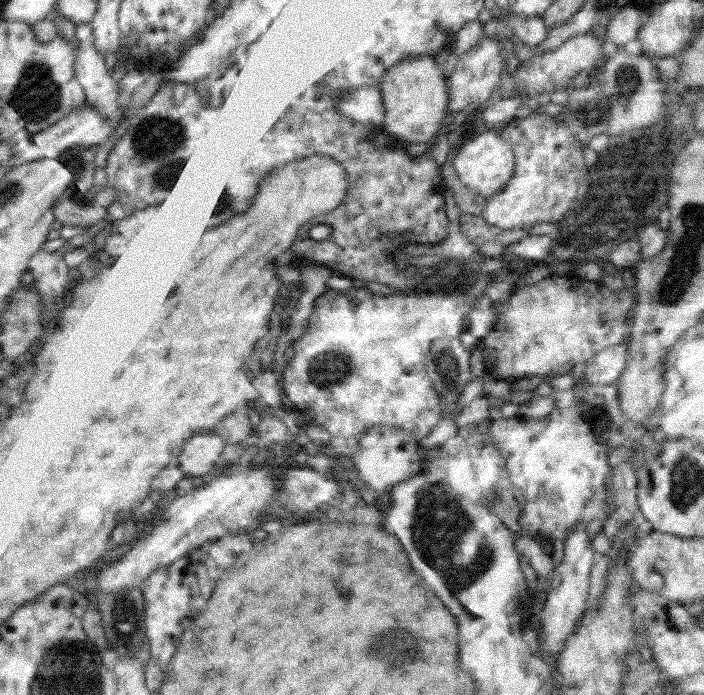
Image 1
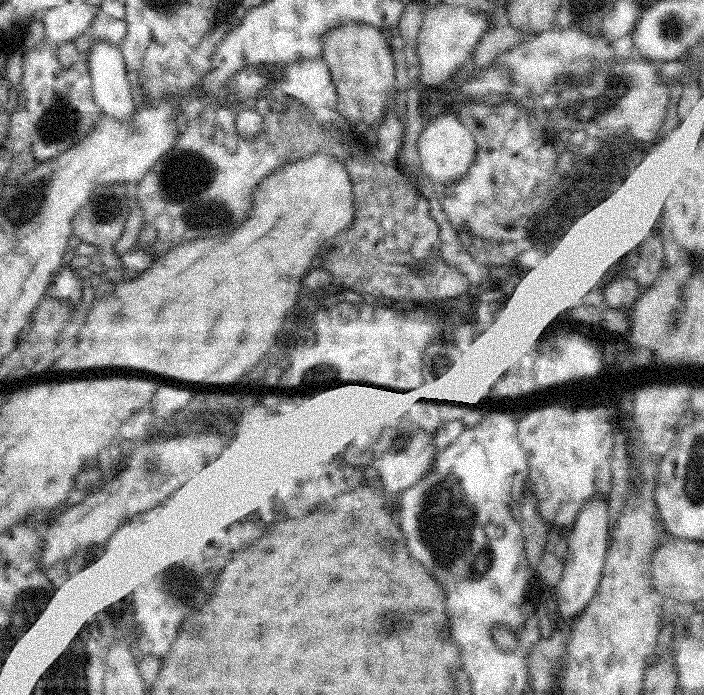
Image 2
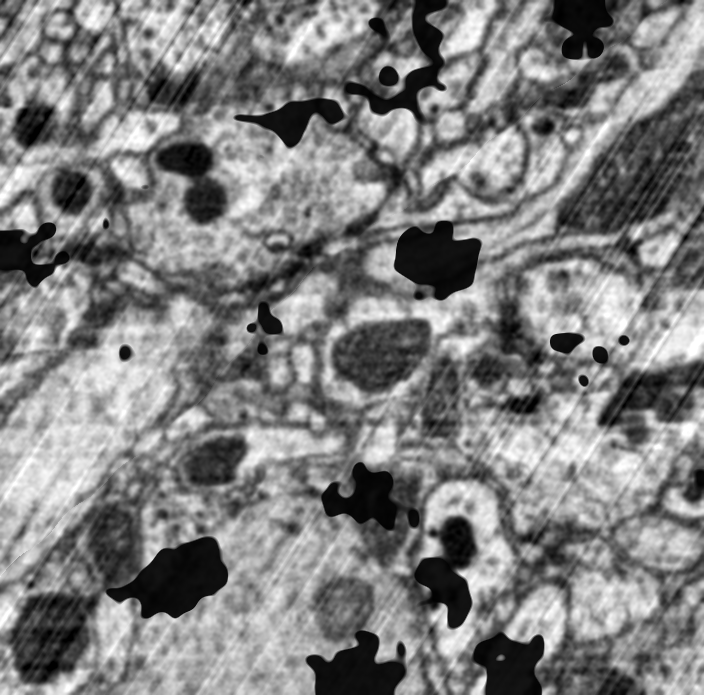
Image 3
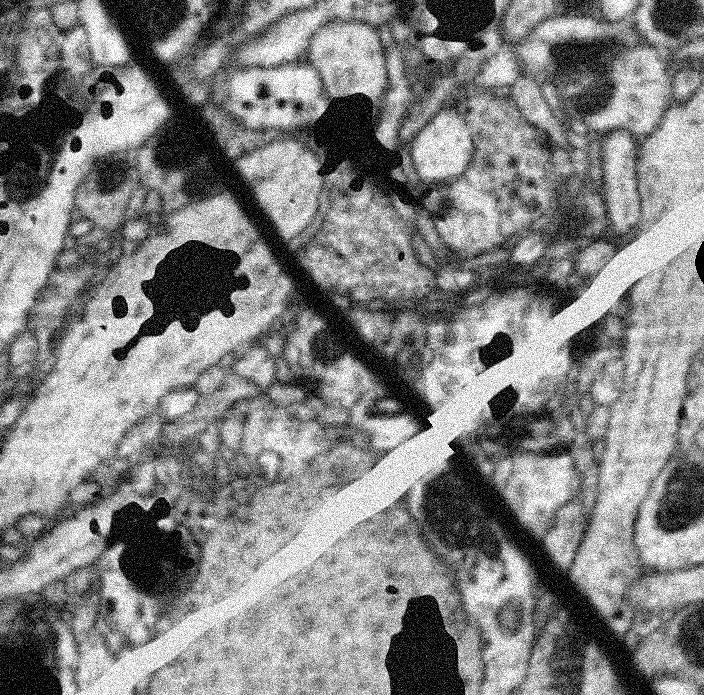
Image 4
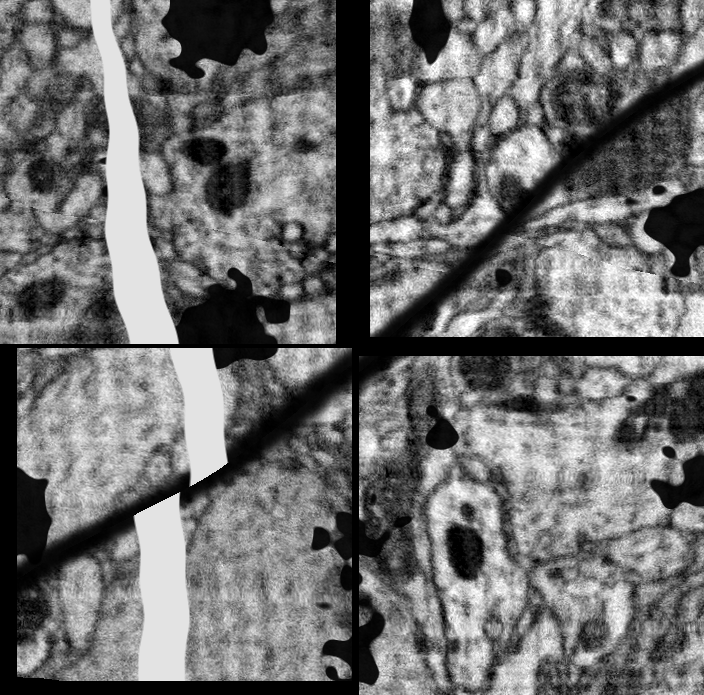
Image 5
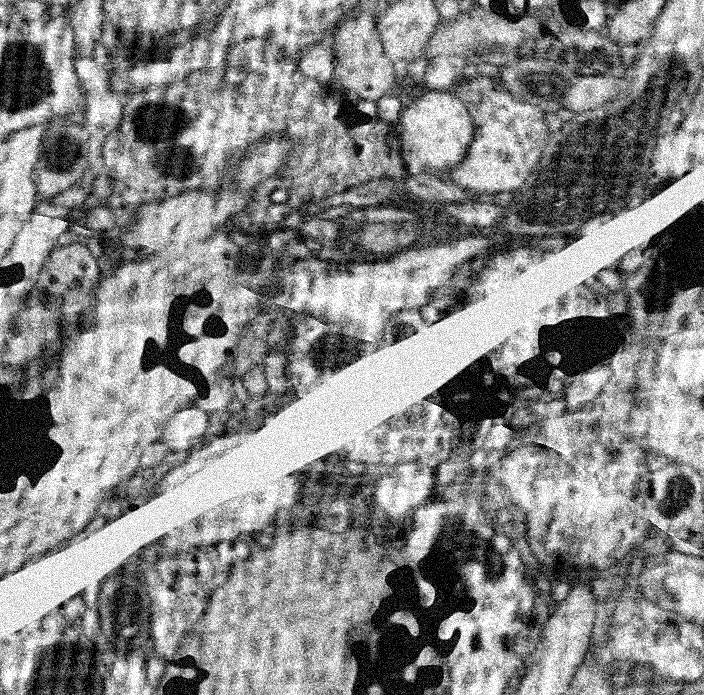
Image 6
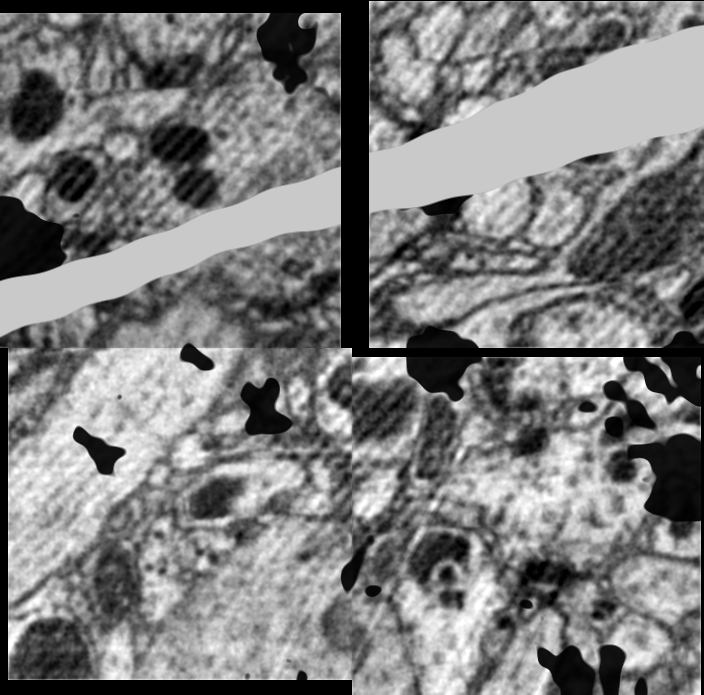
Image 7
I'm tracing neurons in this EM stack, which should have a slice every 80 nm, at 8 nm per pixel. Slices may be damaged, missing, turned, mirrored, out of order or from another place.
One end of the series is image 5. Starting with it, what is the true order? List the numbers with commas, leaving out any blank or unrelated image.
5, 3, 7, 6, 1, 2, 4

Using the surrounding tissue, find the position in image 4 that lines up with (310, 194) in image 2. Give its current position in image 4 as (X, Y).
(268, 186)

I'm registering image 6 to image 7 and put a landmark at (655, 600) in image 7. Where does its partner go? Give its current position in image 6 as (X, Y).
(678, 595)

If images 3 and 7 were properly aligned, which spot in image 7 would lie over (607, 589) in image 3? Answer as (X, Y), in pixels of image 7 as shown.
(595, 632)

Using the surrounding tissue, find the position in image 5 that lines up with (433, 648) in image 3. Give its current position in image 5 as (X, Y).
(450, 665)

